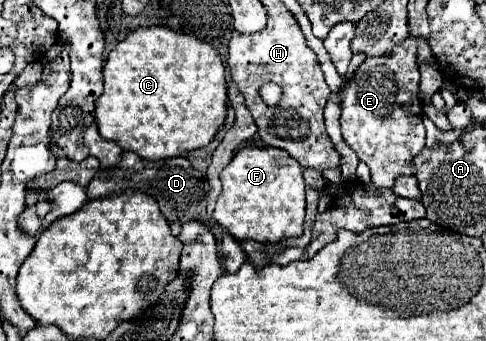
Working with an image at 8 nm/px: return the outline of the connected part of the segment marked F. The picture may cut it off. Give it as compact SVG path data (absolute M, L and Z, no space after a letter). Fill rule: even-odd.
M241 147L231 163L221 171L223 191L217 197L213 219L237 241L257 241L257 243L279 243L303 233L305 219L305 183L303 167L281 149L275 147Z

